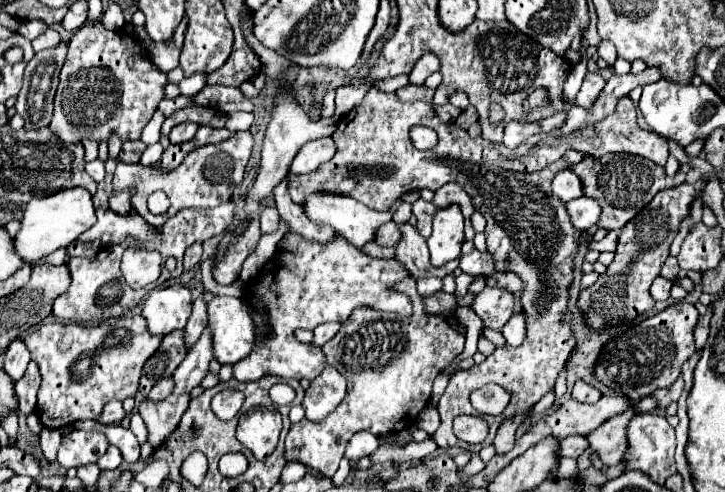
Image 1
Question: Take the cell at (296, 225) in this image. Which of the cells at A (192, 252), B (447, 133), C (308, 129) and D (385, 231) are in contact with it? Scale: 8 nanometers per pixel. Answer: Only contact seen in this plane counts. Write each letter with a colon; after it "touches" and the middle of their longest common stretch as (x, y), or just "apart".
A: apart
B: touches (290, 194)
C: touches (278, 183)
D: apart

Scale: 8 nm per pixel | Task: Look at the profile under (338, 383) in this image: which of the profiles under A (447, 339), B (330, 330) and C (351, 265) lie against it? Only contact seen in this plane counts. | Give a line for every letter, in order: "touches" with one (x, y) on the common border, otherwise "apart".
A: touches (342, 398)
B: apart
C: touches (319, 373)

